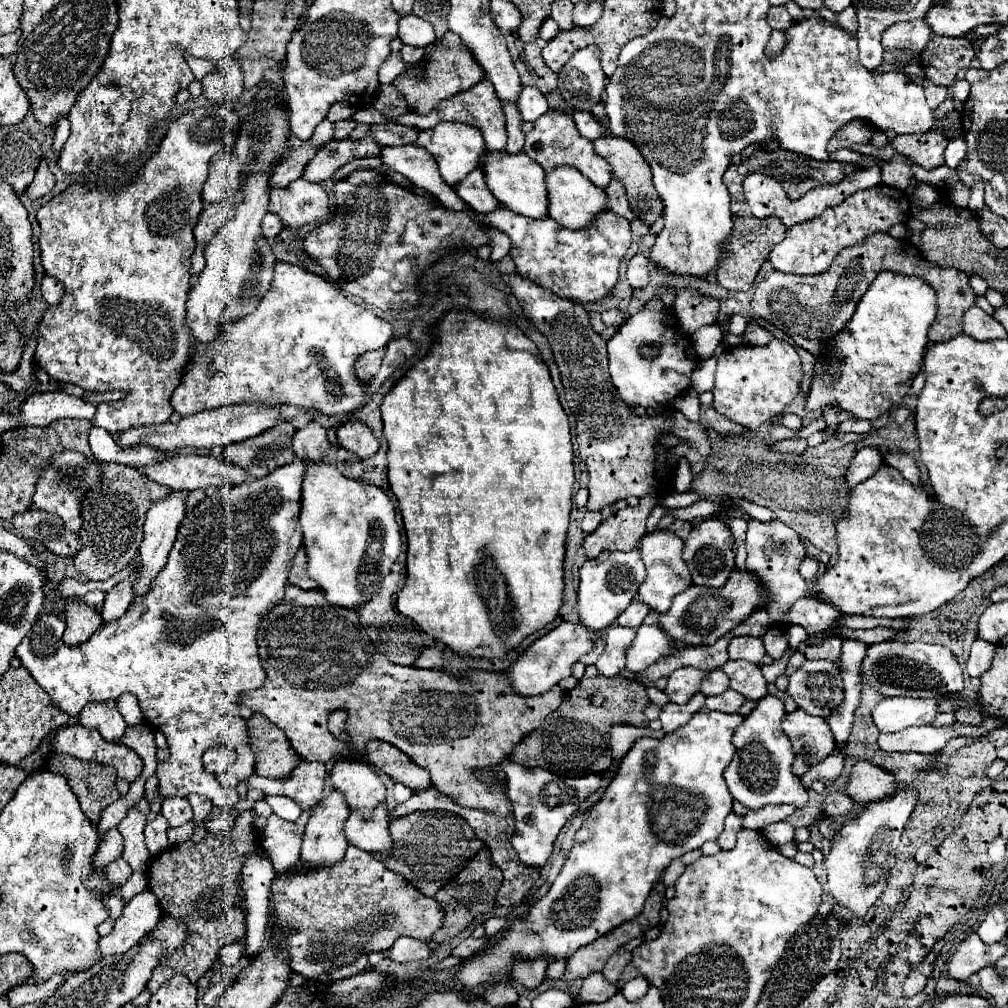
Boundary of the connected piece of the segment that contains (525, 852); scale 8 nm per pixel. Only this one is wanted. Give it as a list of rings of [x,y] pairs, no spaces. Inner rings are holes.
[[[511,759],[503,761],[503,769],[507,775],[507,795],[513,803],[513,813],[515,813],[515,833],[511,837],[513,849],[517,851],[519,859],[527,867],[541,869],[551,851],[557,833],[561,827],[571,819],[571,815],[579,809],[579,801],[585,801],[599,789],[601,777],[599,775],[587,775],[579,779],[569,779],[569,777],[557,777],[545,769],[525,769],[513,763]]]

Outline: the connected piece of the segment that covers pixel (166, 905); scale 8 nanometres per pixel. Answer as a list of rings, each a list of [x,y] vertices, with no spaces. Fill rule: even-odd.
[[[243,811],[241,815],[239,815],[239,819],[237,819],[237,825],[235,825],[235,831],[231,833],[231,837],[227,839],[227,841],[219,841],[219,837],[205,837],[201,843],[197,843],[197,845],[193,845],[191,841],[185,841],[185,843],[181,843],[181,845],[171,845],[169,849],[165,849],[161,855],[157,855],[153,861],[151,861],[151,865],[149,865],[149,891],[159,899],[159,905],[161,905],[161,917],[159,917],[159,921],[163,919],[163,917],[173,917],[173,919],[177,919],[177,921],[181,921],[181,923],[185,923],[187,925],[187,939],[185,939],[185,943],[181,945],[181,947],[177,947],[175,951],[171,951],[171,953],[167,953],[165,957],[163,957],[163,963],[159,963],[157,967],[155,967],[155,971],[153,971],[153,977],[151,977],[151,981],[147,983],[147,989],[151,991],[151,993],[155,993],[167,979],[171,979],[171,975],[177,975],[177,973],[185,973],[193,983],[199,979],[199,977],[203,977],[205,973],[207,973],[207,969],[217,961],[217,957],[219,957],[219,951],[221,951],[221,947],[223,945],[227,945],[227,943],[231,943],[231,941],[239,941],[243,935],[245,935],[245,915],[243,915],[243,893],[239,891],[239,887],[235,887],[235,883],[237,883],[237,877],[239,877],[239,871],[241,871],[241,867],[243,867],[243,855],[247,853],[247,851],[255,851],[259,847],[259,839],[257,839],[257,833],[255,833],[255,825],[253,825],[253,811]],[[213,849],[227,849],[229,851],[229,857],[231,857],[231,861],[221,861],[223,859],[223,855],[209,855]]]

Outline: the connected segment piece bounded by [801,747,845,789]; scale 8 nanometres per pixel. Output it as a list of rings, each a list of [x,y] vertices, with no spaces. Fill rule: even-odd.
[[[835,747],[827,759],[823,759],[821,763],[815,763],[811,767],[811,771],[807,771],[807,775],[803,775],[803,781],[801,781],[803,787],[809,789],[813,779],[819,779],[819,781],[827,781],[827,779],[833,781],[833,779],[837,779],[839,773],[843,771],[843,763],[845,763],[845,751]]]

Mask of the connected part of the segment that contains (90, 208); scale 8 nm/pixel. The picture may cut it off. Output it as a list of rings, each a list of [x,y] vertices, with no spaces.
[[[209,105],[209,107],[197,107],[181,117],[177,117],[175,121],[171,121],[167,125],[167,133],[161,139],[157,151],[153,153],[151,159],[145,161],[145,165],[141,167],[141,171],[137,173],[137,179],[131,181],[129,185],[123,185],[121,189],[107,189],[107,187],[93,187],[89,183],[71,183],[63,193],[55,195],[49,203],[41,205],[37,209],[37,221],[41,225],[41,237],[39,237],[39,245],[41,245],[41,257],[43,257],[43,267],[47,271],[47,275],[55,277],[63,289],[65,295],[61,299],[59,305],[49,307],[39,323],[39,339],[37,339],[37,349],[35,349],[35,361],[41,369],[45,369],[55,381],[61,383],[73,383],[83,387],[85,391],[125,391],[127,397],[113,401],[113,403],[99,403],[97,405],[97,413],[91,419],[93,427],[103,427],[109,433],[119,433],[119,431],[127,431],[131,427],[141,427],[141,425],[157,425],[157,423],[165,423],[171,417],[171,395],[175,391],[175,387],[181,381],[181,369],[183,365],[189,361],[189,349],[191,349],[191,335],[183,323],[185,319],[185,303],[187,303],[187,295],[191,289],[189,283],[189,265],[191,265],[191,255],[195,251],[195,239],[193,239],[193,229],[197,219],[193,219],[193,209],[201,209],[201,187],[207,181],[209,175],[209,159],[221,151],[223,147],[227,147],[235,135],[229,133],[239,133],[239,121],[237,117],[227,109],[227,107],[219,107],[219,105]]]

